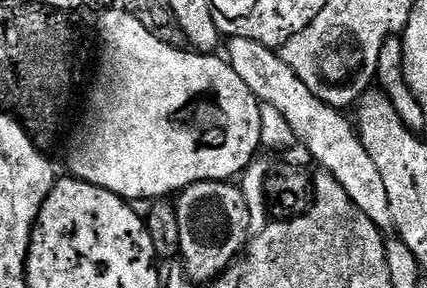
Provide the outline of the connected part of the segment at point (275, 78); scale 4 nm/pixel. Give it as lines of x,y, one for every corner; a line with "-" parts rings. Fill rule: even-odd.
243,37
232,38
227,45
227,61
237,76
248,85
255,98
260,103
271,104
279,110
296,139
300,143
305,142
308,152
320,165
319,168
334,176
345,189
346,195
353,200
354,206
365,213
382,233
392,233
395,226
381,172
365,152
354,123
342,111
317,100
309,88
297,78
296,73
284,63
282,55
272,47
259,41
245,40

